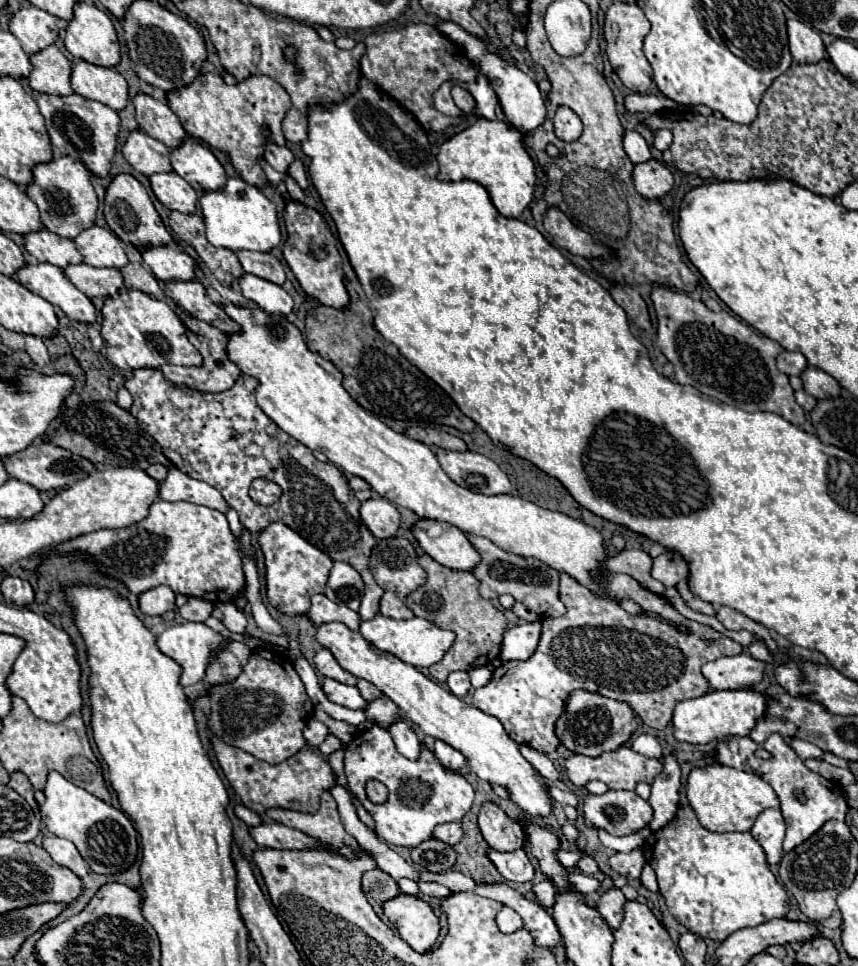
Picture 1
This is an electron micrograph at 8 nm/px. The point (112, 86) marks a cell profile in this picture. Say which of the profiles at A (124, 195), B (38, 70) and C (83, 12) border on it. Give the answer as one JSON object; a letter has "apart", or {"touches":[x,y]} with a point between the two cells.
{"A":"apart","B":{"touches":[69,79]},"C":{"touches":[95,63]}}

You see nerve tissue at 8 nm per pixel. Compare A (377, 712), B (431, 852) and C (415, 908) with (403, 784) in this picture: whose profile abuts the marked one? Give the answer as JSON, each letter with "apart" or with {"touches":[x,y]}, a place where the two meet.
{"A":{"touches":[380,725]},"B":{"touches":[422,841]},"C":"apart"}

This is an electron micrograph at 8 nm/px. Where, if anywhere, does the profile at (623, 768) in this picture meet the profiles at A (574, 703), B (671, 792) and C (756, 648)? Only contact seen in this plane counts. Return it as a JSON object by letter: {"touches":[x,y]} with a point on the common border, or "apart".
{"A":{"touches":[600,754]},"B":{"touches":[660,772]},"C":"apart"}

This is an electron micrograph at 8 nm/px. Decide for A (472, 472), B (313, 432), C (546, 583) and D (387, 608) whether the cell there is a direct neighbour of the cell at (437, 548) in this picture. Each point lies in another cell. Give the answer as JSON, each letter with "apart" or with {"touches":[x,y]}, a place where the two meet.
{"A":"apart","B":{"touches":[444,521]},"C":{"touches":[474,549]},"D":"apart"}

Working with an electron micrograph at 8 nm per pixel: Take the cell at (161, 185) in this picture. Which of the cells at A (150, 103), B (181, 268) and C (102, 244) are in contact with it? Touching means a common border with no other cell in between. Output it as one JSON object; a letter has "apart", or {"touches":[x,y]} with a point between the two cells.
{"A":"apart","B":"apart","C":"apart"}

